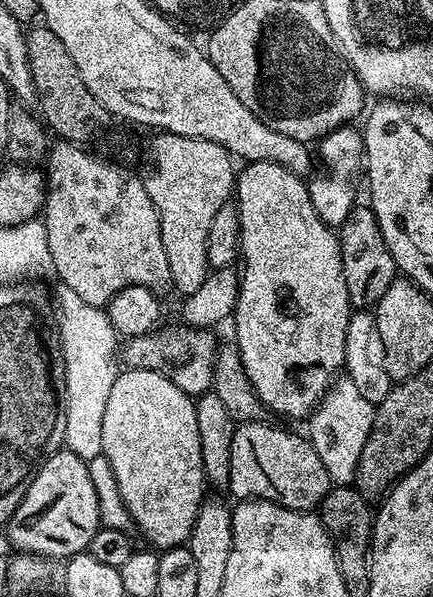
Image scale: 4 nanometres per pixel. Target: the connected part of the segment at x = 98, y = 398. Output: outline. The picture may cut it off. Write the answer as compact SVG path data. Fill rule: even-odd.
M61 286L58 319L60 346L64 352L64 390L66 392L66 433L64 447L85 461L102 453L102 416L106 401L118 374L118 336L109 325L107 310L97 304L82 301L74 289Z

